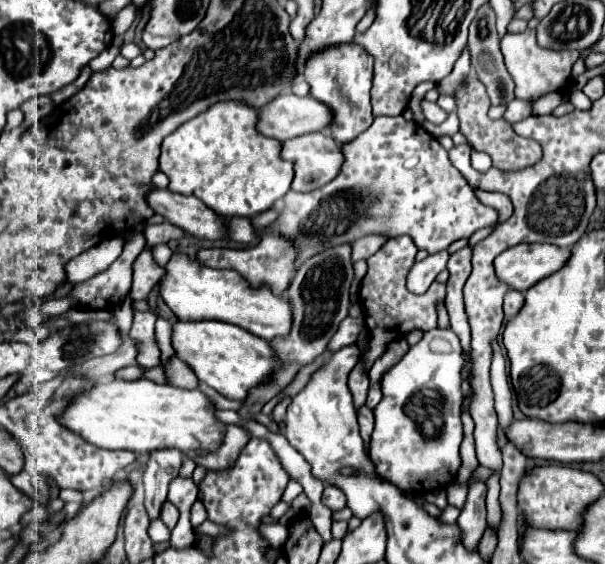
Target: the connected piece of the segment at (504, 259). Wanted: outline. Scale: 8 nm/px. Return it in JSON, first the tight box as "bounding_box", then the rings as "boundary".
{"bounding_box":[495,244,569,292],"boundary":[[[517,244],[495,258],[495,274],[509,288],[525,292],[535,282],[557,272],[559,266],[565,266],[569,254],[569,248],[557,248],[547,244]]]}

